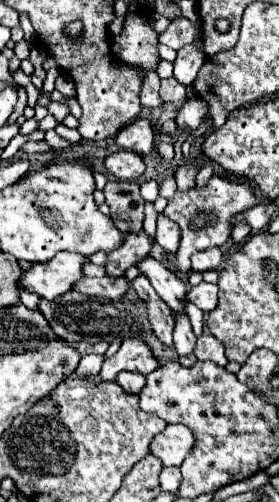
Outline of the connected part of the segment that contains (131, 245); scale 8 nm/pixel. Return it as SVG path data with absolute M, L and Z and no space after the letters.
M145 232L139 234L125 234L123 244L107 254L105 274L109 278L125 276L125 270L135 266L139 258L145 258L151 252L151 238Z

